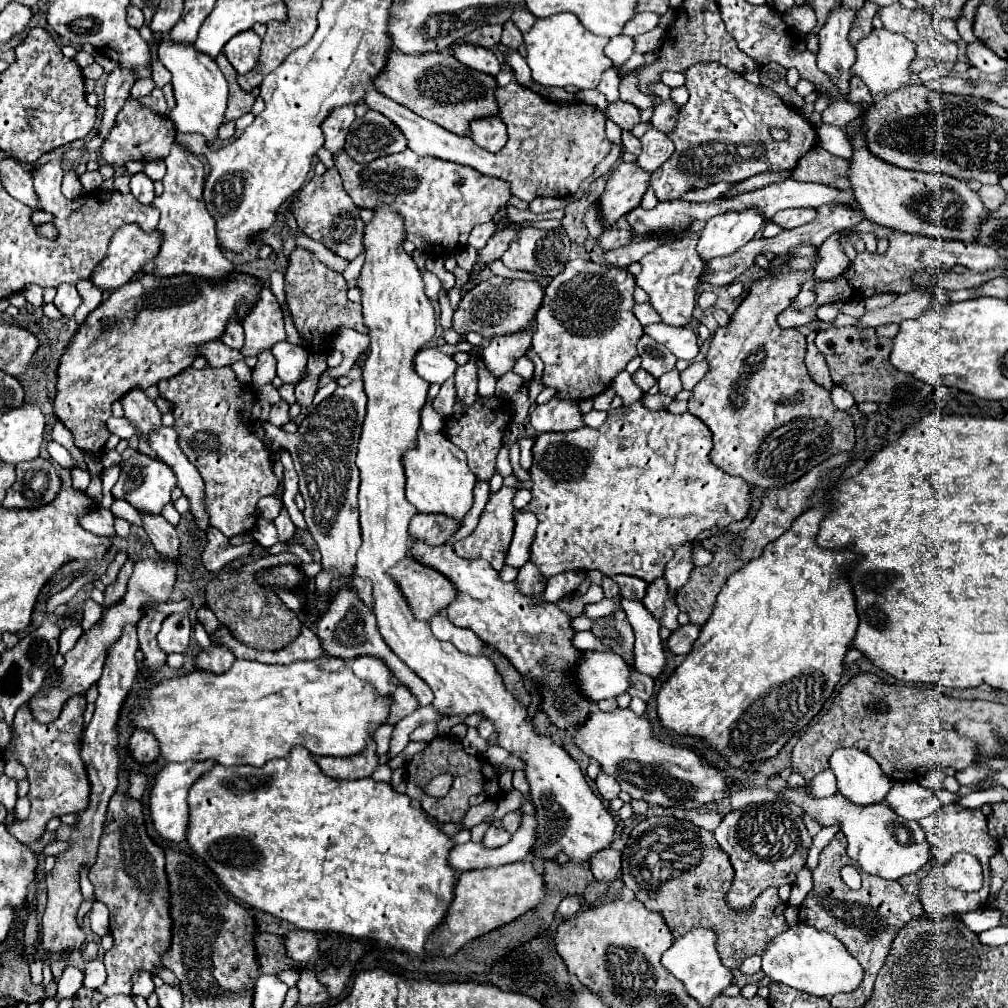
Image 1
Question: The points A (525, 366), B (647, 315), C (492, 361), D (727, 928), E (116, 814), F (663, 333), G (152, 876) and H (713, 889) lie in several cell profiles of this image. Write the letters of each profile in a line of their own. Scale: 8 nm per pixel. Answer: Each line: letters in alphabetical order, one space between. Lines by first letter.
A
B
C
D H
E G
F

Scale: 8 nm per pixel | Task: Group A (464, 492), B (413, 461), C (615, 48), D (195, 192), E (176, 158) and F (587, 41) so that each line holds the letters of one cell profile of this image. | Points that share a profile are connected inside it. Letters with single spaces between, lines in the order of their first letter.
A B
C
D E
F

